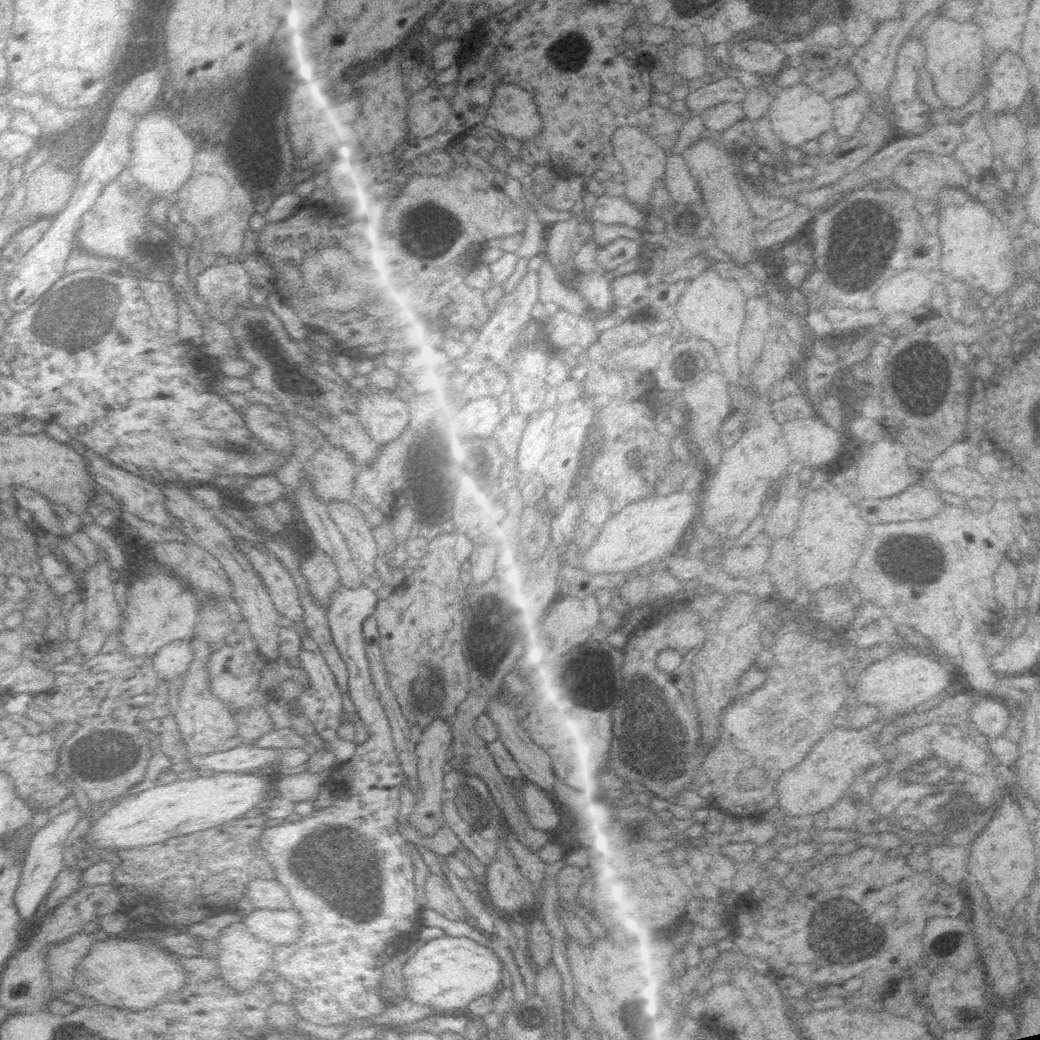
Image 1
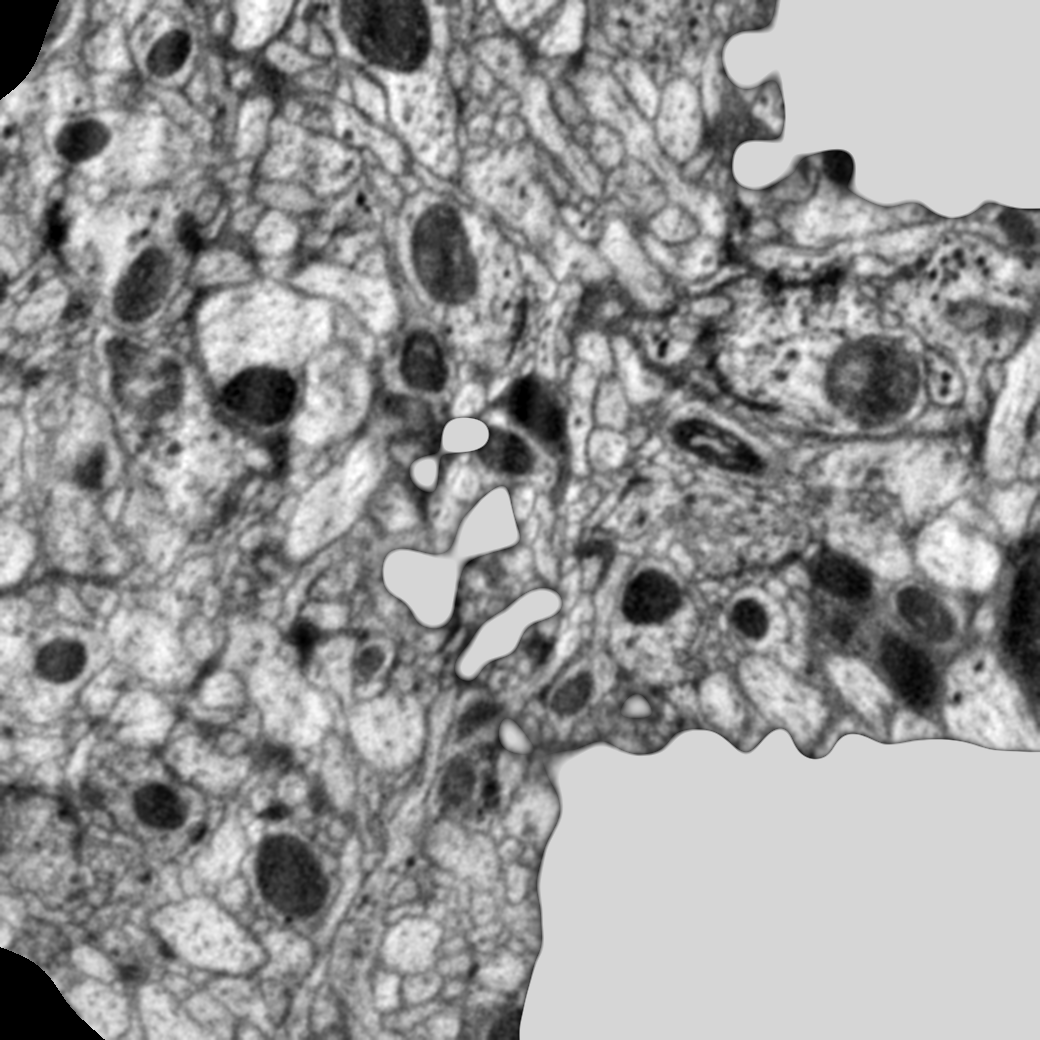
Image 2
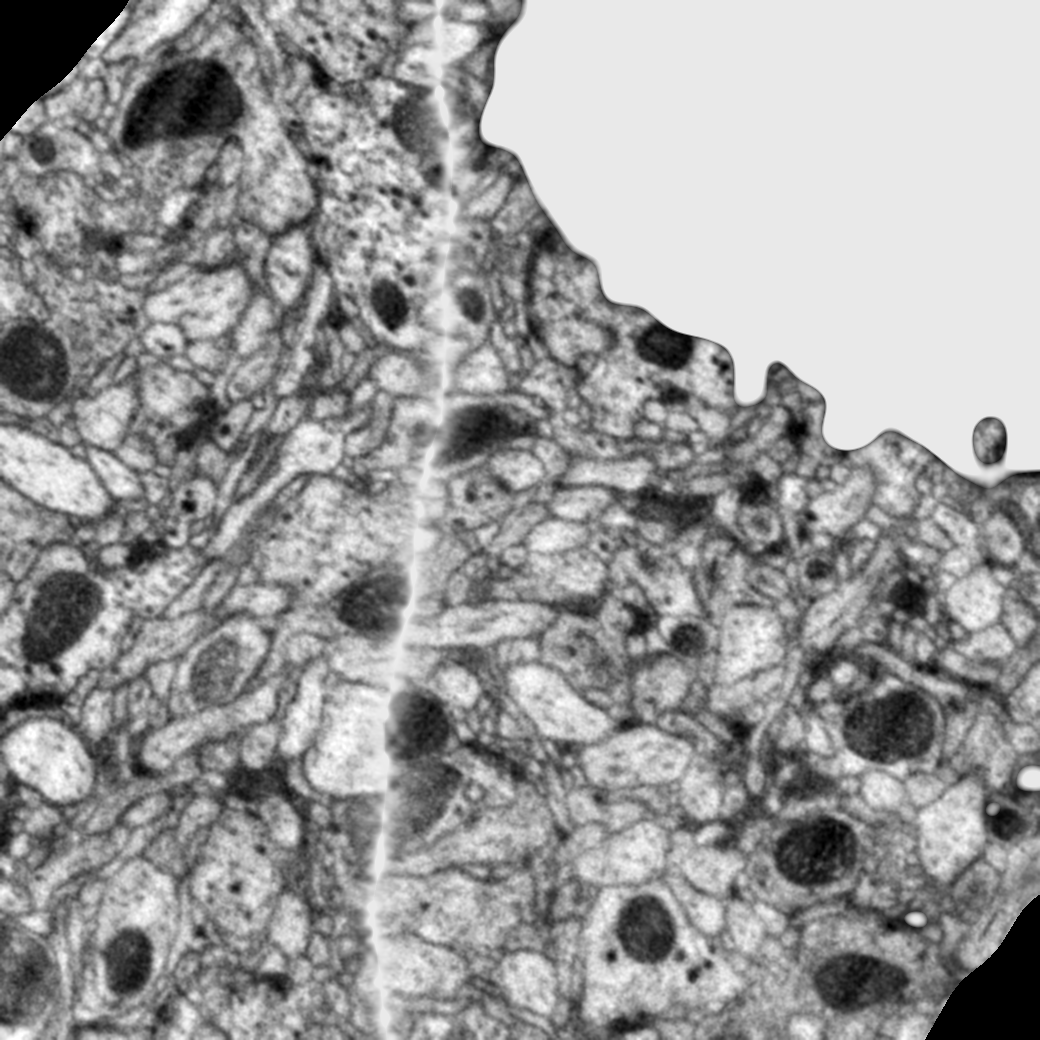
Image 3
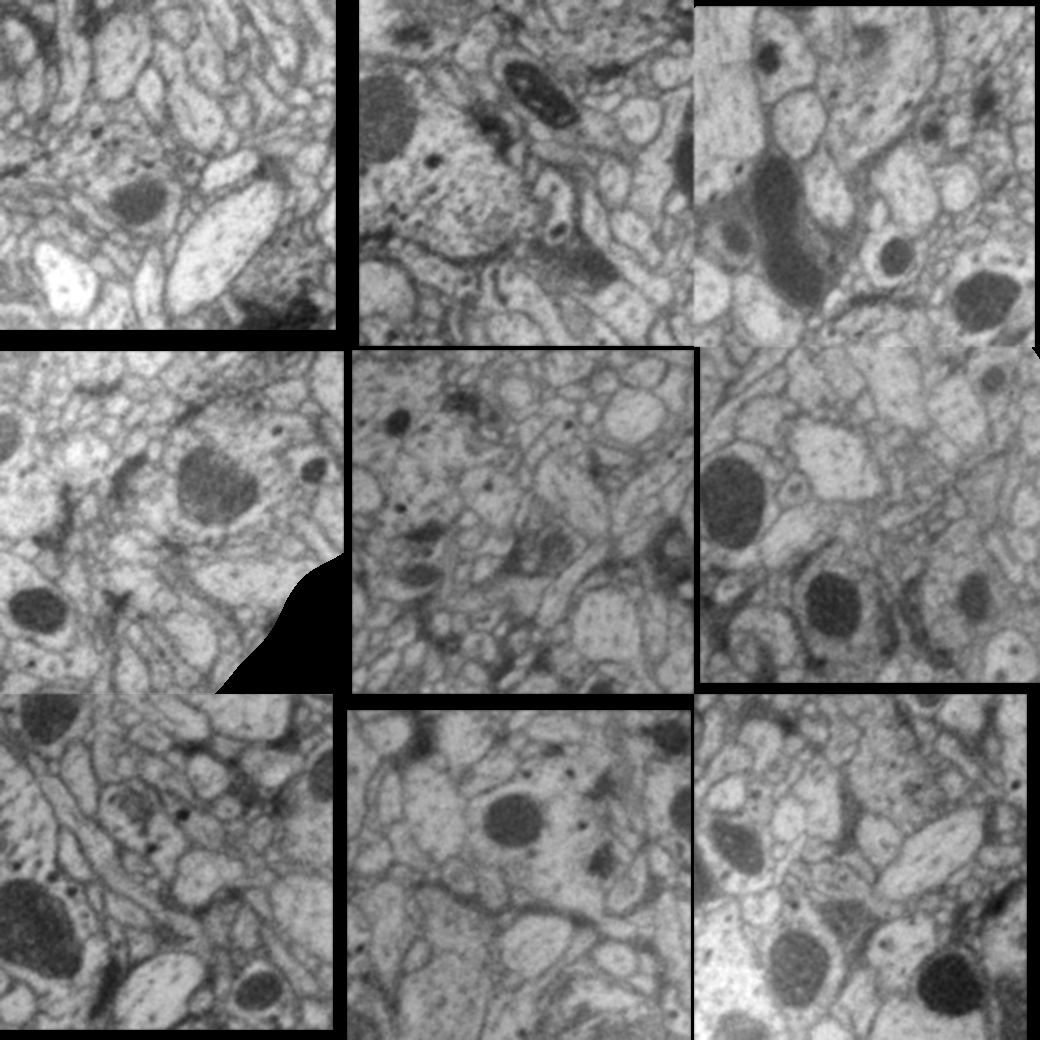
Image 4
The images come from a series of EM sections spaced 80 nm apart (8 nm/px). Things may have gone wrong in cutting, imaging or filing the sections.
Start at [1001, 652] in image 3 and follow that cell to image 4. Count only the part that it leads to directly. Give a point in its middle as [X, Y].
[672, 388]

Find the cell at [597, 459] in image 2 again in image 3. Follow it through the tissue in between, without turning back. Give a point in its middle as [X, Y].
[484, 375]

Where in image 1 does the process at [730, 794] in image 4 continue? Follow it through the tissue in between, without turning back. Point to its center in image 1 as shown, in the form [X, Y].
[482, 418]

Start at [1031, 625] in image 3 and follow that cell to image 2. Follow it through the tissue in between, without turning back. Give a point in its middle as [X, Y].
[417, 990]

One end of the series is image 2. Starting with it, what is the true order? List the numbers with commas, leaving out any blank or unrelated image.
2, 4, 1, 3

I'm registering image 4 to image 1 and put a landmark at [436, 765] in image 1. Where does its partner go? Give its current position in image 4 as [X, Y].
[85, 778]

